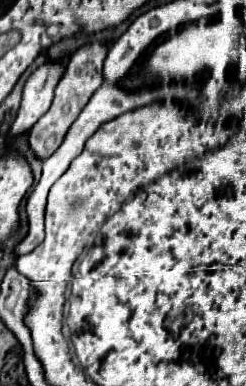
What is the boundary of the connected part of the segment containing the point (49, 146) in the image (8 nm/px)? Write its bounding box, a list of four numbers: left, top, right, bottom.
[29,43,107,161]

